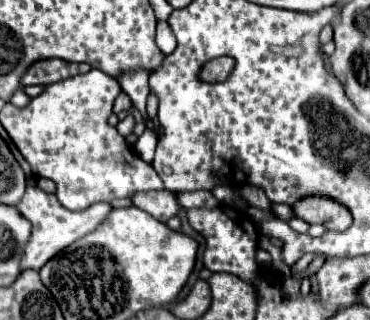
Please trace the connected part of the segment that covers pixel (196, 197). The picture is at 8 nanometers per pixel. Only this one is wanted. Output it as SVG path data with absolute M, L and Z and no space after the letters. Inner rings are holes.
M186 192L186 194L176 194L178 204L182 208L216 208L218 200L210 192Z

